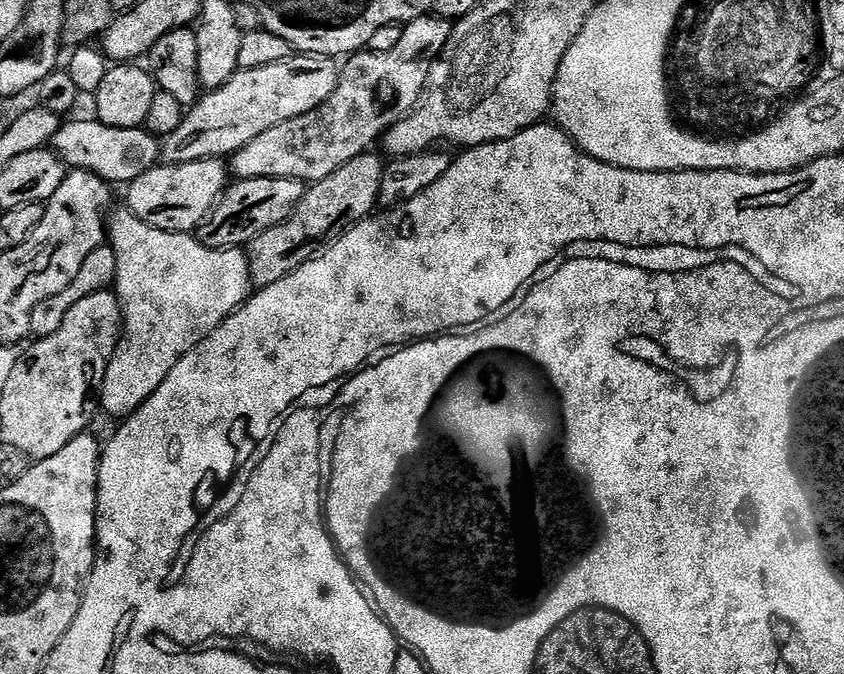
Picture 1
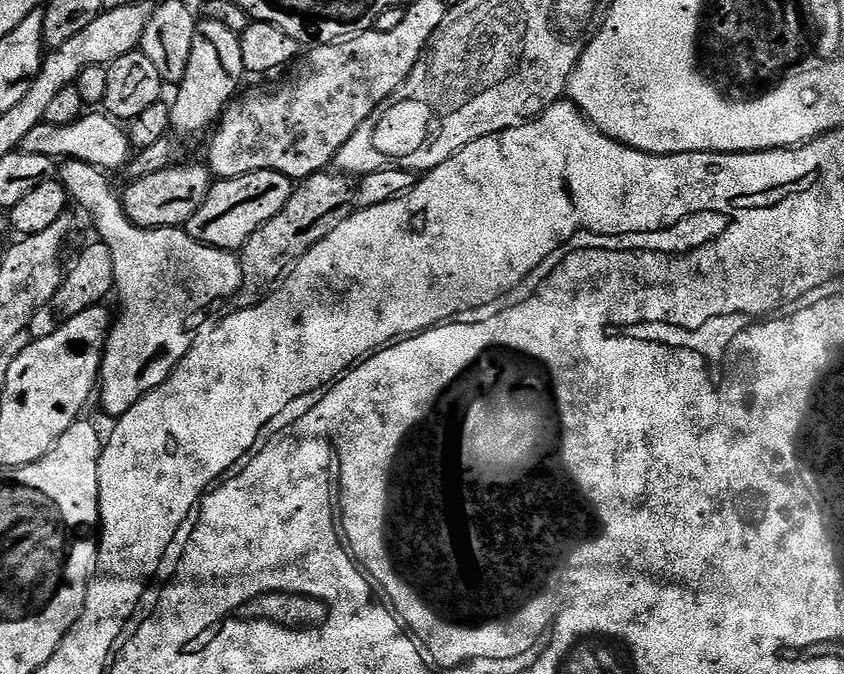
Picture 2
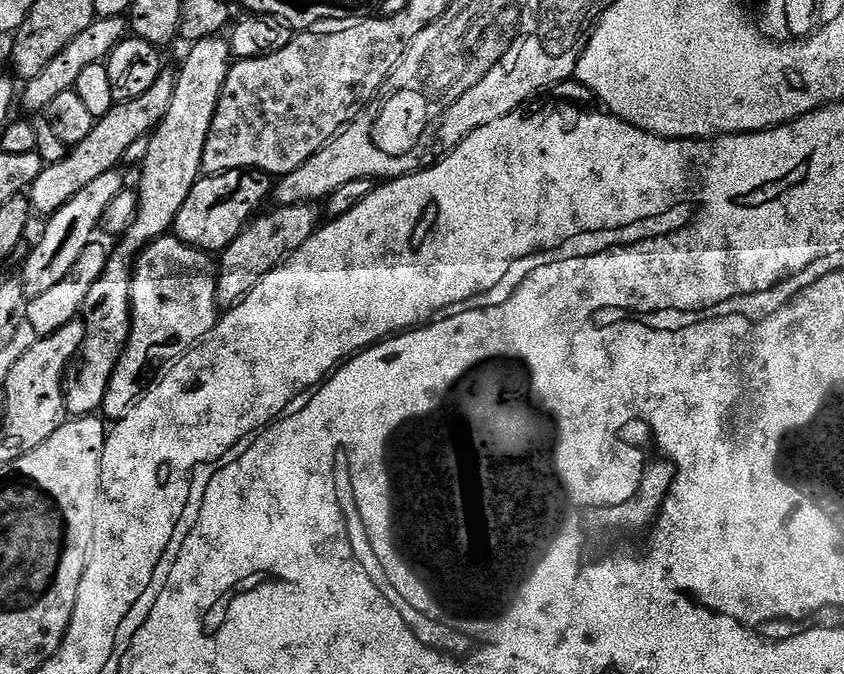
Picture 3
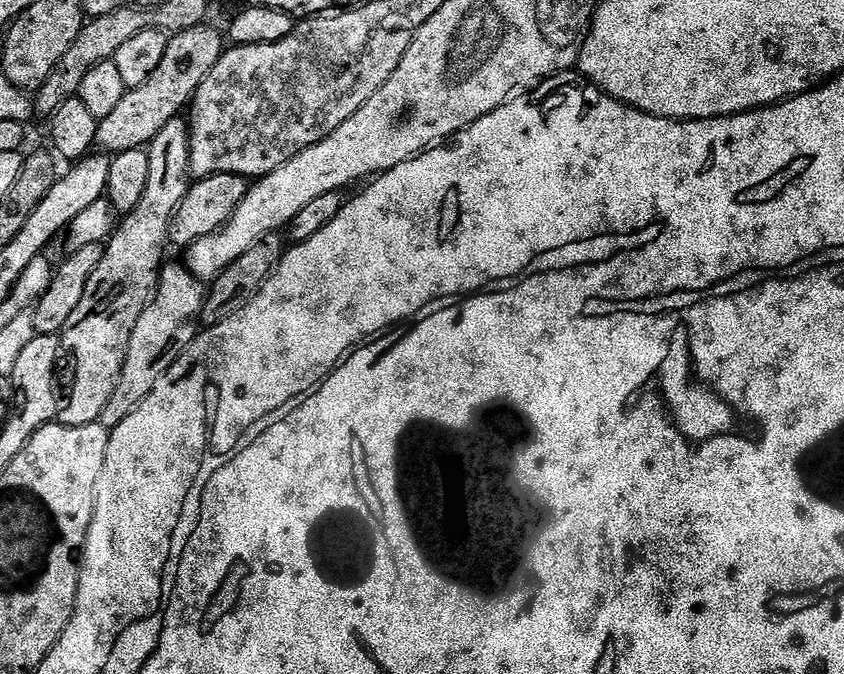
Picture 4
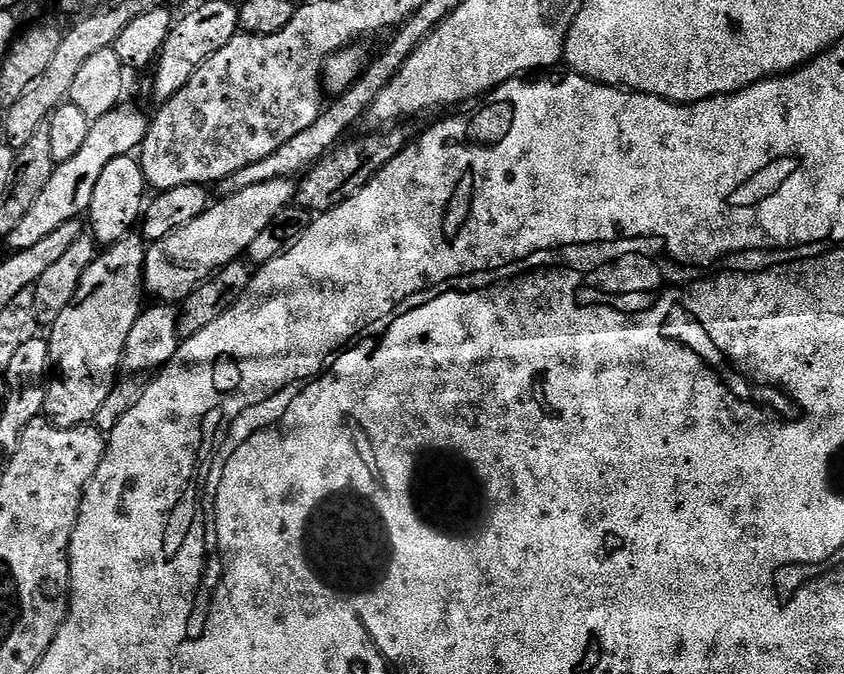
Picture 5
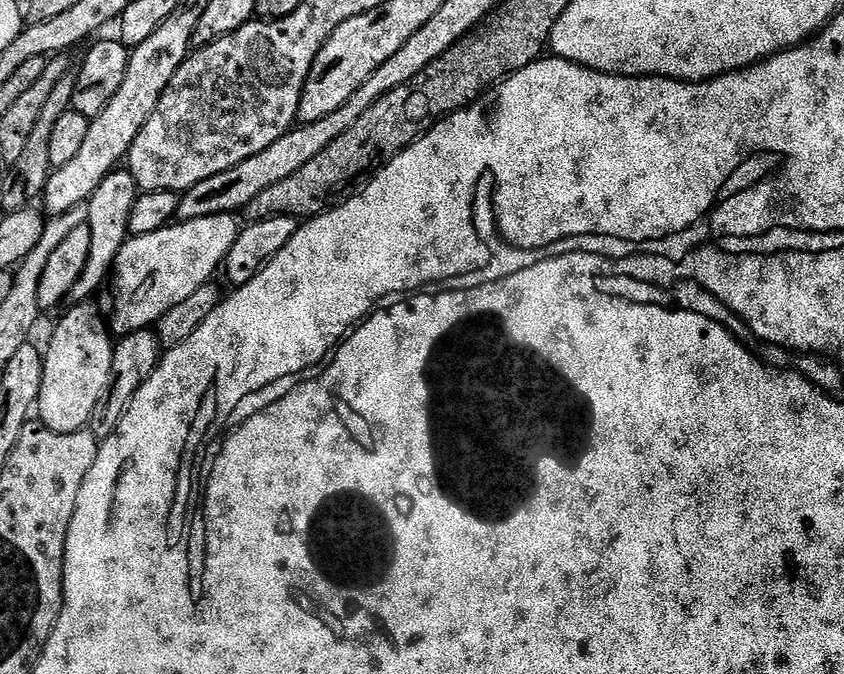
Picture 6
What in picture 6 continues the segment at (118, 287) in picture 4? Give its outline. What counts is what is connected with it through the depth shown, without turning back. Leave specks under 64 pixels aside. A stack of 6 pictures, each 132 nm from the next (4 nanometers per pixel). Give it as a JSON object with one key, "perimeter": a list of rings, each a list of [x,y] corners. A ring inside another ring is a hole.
{"perimeter":[[[84,302],[72,309],[61,318],[48,340],[48,349],[43,349],[44,373],[42,386],[36,399],[35,415],[40,415],[39,423],[58,434],[70,434],[88,428],[90,418],[101,400],[108,395],[108,386],[112,382],[112,349],[113,337],[106,327],[106,320],[100,317],[98,309],[92,302]]]}

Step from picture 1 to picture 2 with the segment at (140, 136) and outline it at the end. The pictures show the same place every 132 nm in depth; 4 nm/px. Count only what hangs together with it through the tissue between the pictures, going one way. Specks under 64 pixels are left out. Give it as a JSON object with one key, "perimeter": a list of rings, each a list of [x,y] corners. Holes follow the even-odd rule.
{"perimeter":[[[88,112],[66,126],[45,123],[34,126],[21,140],[19,151],[28,154],[42,154],[53,160],[65,158],[85,161],[101,170],[110,171],[127,165],[132,154],[132,147],[127,131],[117,121],[102,112],[101,114]]]}

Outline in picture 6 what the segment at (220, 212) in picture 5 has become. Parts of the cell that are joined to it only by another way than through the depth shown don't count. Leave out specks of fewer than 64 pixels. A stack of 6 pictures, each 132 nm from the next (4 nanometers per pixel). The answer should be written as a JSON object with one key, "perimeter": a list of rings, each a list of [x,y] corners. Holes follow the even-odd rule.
{"perimeter":[[[223,212],[217,216],[173,222],[162,230],[154,230],[154,234],[129,236],[116,258],[114,275],[110,280],[110,286],[112,282],[111,331],[117,337],[121,337],[129,336],[132,332],[151,329],[162,318],[162,314],[166,314],[166,310],[172,310],[174,306],[178,306],[178,302],[186,302],[190,294],[197,292],[203,284],[209,283],[213,279],[212,275],[215,272],[217,275],[221,271],[230,246],[234,246],[238,238],[242,224],[236,219],[233,213]]]}

